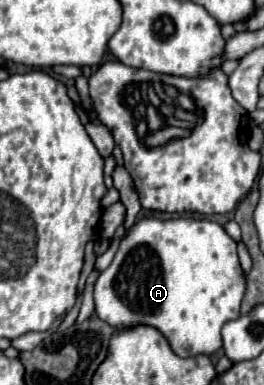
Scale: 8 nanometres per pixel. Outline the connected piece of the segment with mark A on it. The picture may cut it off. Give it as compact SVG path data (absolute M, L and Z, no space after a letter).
M144 218L134 224L130 234L120 240L120 248L112 264L98 276L94 284L94 306L100 320L118 330L134 326L152 326L170 342L172 350L182 356L214 354L222 348L220 330L228 320L240 316L240 302L246 292L246 274L236 254L236 240L212 220L194 218Z

